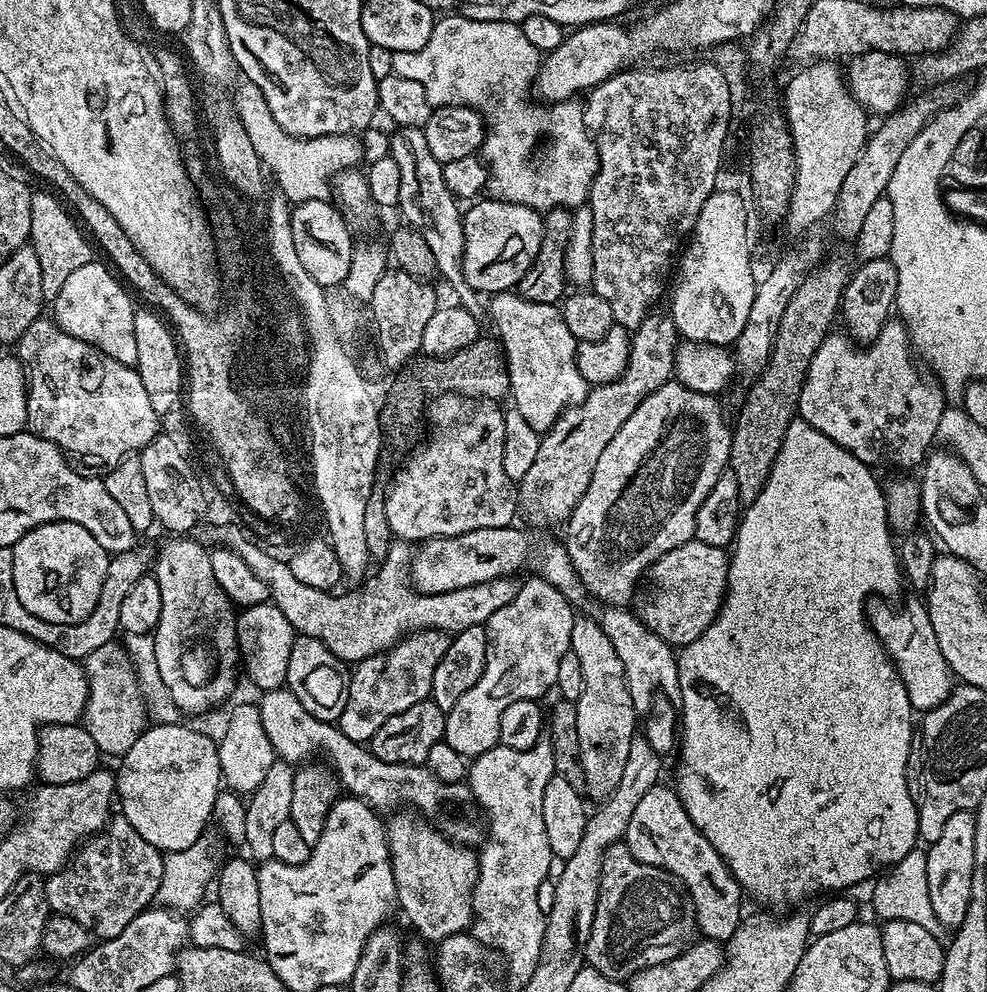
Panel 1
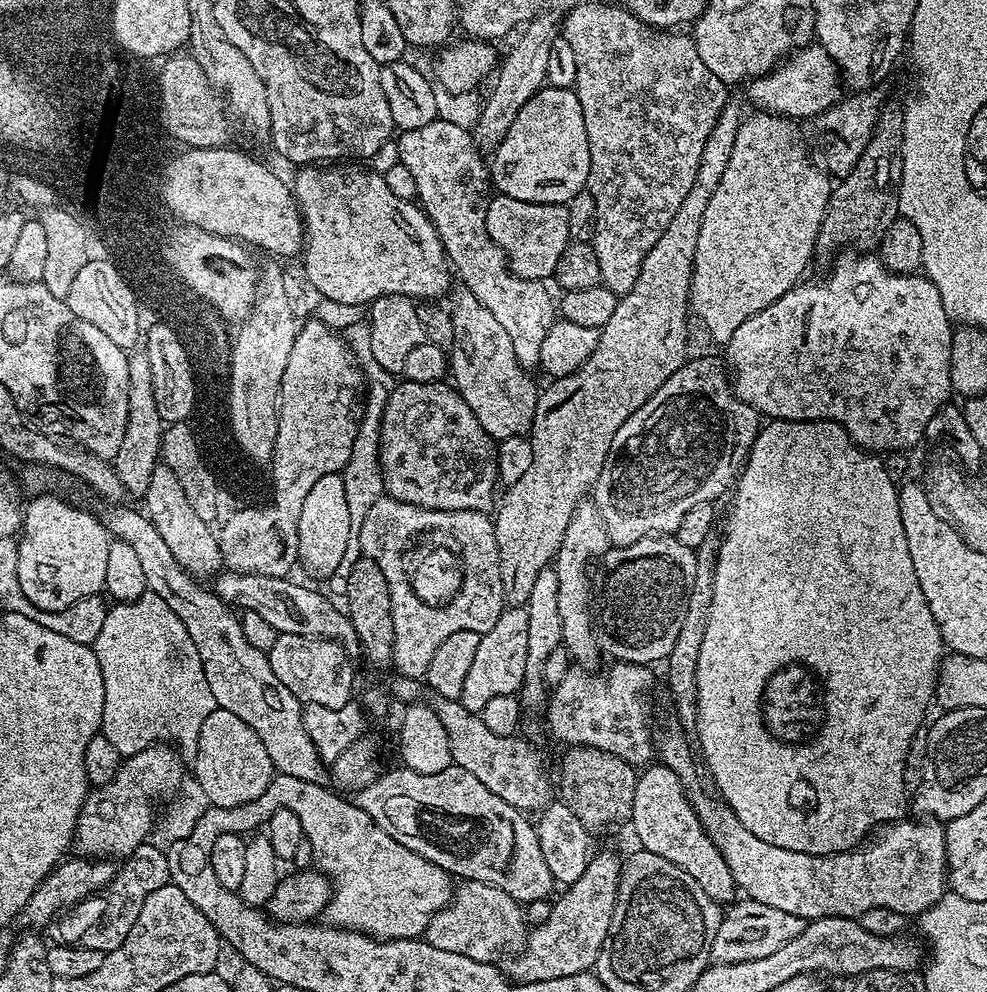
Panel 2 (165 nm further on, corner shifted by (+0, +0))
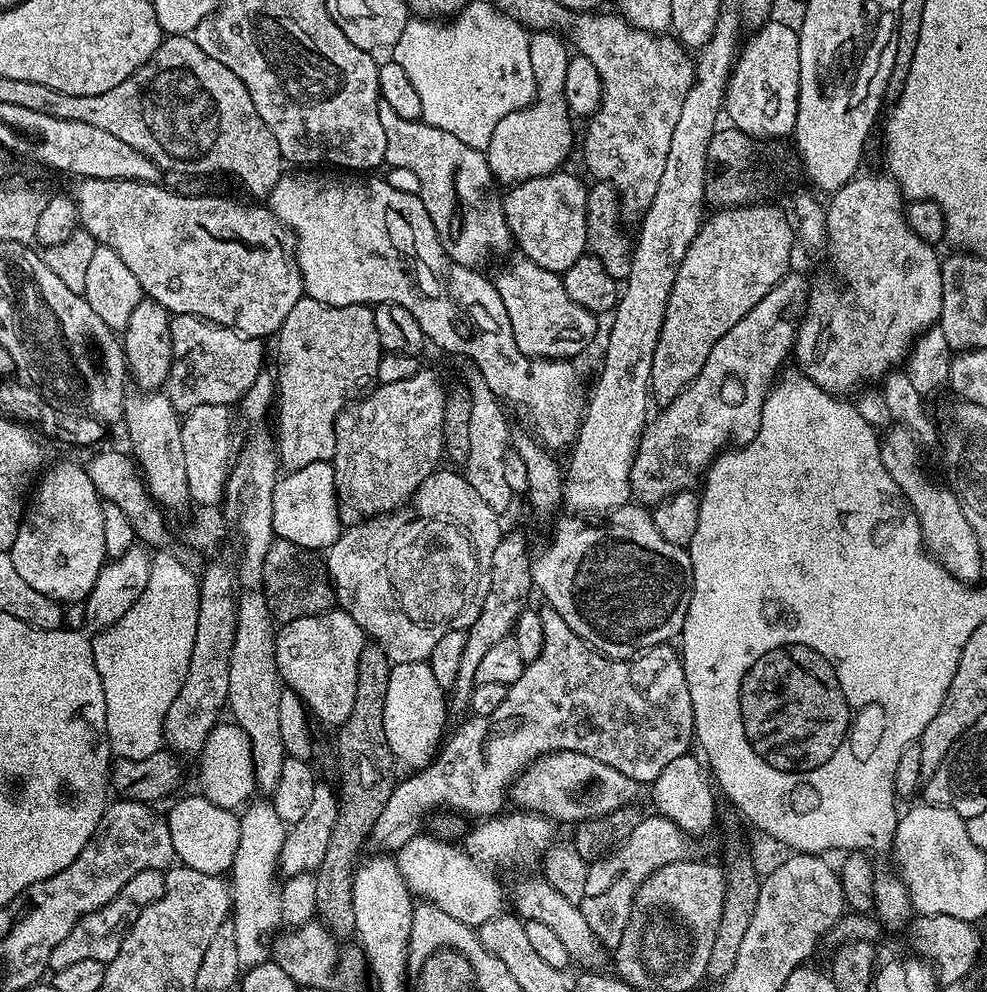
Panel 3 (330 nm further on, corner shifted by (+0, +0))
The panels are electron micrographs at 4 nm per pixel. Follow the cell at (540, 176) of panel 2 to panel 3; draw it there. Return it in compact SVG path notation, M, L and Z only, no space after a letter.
M533 31L528 40L535 98L526 107L506 114L506 117L495 126L490 142L484 149L492 176L506 186L557 171L572 148L574 122L565 100L569 47L565 39L554 32Z

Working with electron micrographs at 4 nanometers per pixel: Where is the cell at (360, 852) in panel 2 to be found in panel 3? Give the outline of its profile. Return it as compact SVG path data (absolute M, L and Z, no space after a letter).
M512 810L509 816L504 815L497 814L477 823L480 825L463 837L464 848L432 834L410 838L394 856L408 889L421 901L438 905L446 914L471 928L479 929L481 924L501 915L505 911L504 888L496 877L496 867L499 864L532 864L535 860L537 863L554 842L553 821L549 817L523 810Z

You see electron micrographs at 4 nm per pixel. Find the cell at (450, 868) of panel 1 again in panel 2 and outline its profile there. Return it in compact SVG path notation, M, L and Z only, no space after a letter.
M466 880L455 885L448 905L430 918L423 939L430 946L438 946L438 950L466 954L466 958L487 964L495 961L495 956L503 957L509 950L515 949L525 936L525 909L518 901L486 882Z

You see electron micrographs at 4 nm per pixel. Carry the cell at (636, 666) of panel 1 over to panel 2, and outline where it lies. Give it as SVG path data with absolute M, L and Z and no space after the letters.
M679 735L664 736L661 740L659 737L659 763L678 774L690 806L694 814L698 814L698 822L702 822L702 830L706 830L710 842L718 846L718 854L726 858L737 889L747 899L786 910L786 914L798 914L798 918L807 922L823 916L859 918L864 911L875 907L884 907L905 918L916 918L946 895L948 863L943 823L931 818L923 822L901 818L877 831L863 846L850 852L835 852L833 856L815 856L770 846L770 842L762 842L758 834L750 834L750 830L738 822L738 814L734 814L732 807L719 795L708 796L696 769L693 745L692 748L688 745L687 735Z

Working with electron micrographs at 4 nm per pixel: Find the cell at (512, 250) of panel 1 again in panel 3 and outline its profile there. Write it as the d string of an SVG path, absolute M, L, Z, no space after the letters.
M557 170L542 177L513 184L503 193L504 217L508 227L508 235L512 237L515 247L520 247L519 255L525 260L534 262L546 270L563 274L588 252L586 238L586 198L589 185L583 184L572 172Z

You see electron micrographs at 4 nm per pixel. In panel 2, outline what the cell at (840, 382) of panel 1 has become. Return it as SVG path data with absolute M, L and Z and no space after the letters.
M859 250L841 251L836 258L836 265L829 276L824 276L821 280L805 279L786 294L782 294L778 302L766 306L766 310L758 310L758 314L746 318L746 322L742 322L738 330L734 330L726 345L726 364L730 369L730 380L735 394L768 420L833 420L844 427L855 444L873 454L911 450L916 443L924 440L924 431L926 426L930 426L930 418L934 418L936 411L949 403L953 395L950 382L953 321L948 319L946 308L942 306L942 294L938 294L938 286L934 286L934 282L930 282L927 276L892 272L881 262L879 255L865 254Z

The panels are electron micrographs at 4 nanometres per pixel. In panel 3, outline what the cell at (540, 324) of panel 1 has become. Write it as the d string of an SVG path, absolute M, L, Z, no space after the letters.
M380 103L378 106L378 118L382 118L382 130L386 133L386 154L384 155L384 164L388 168L397 168L403 166L405 170L410 170L418 177L420 183L420 191L418 193L420 201L426 206L426 214L430 214L430 222L434 222L434 230L438 234L438 238L442 242L442 246L446 250L446 254L450 254L450 258L454 258L454 262L458 262L467 268L479 269L480 264L484 264L488 260L491 252L504 252L513 245L513 239L508 235L508 227L506 226L506 218L504 217L504 202L502 199L501 189L498 187L498 181L492 176L490 166L487 164L485 153L474 146L466 146L466 142L454 138L454 134L446 134L446 130L438 130L438 126L430 126L423 120L407 120L398 114L394 114L394 110L390 110L390 106Z

